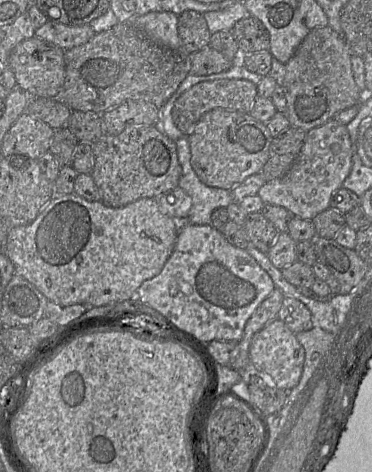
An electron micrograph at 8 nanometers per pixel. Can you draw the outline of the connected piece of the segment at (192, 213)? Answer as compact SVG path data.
M187 137L175 141L182 172L178 187L191 198L192 205L185 222L193 225L210 225L211 214L218 208L226 208L235 202L231 190L209 187L203 184L191 166L191 153Z

